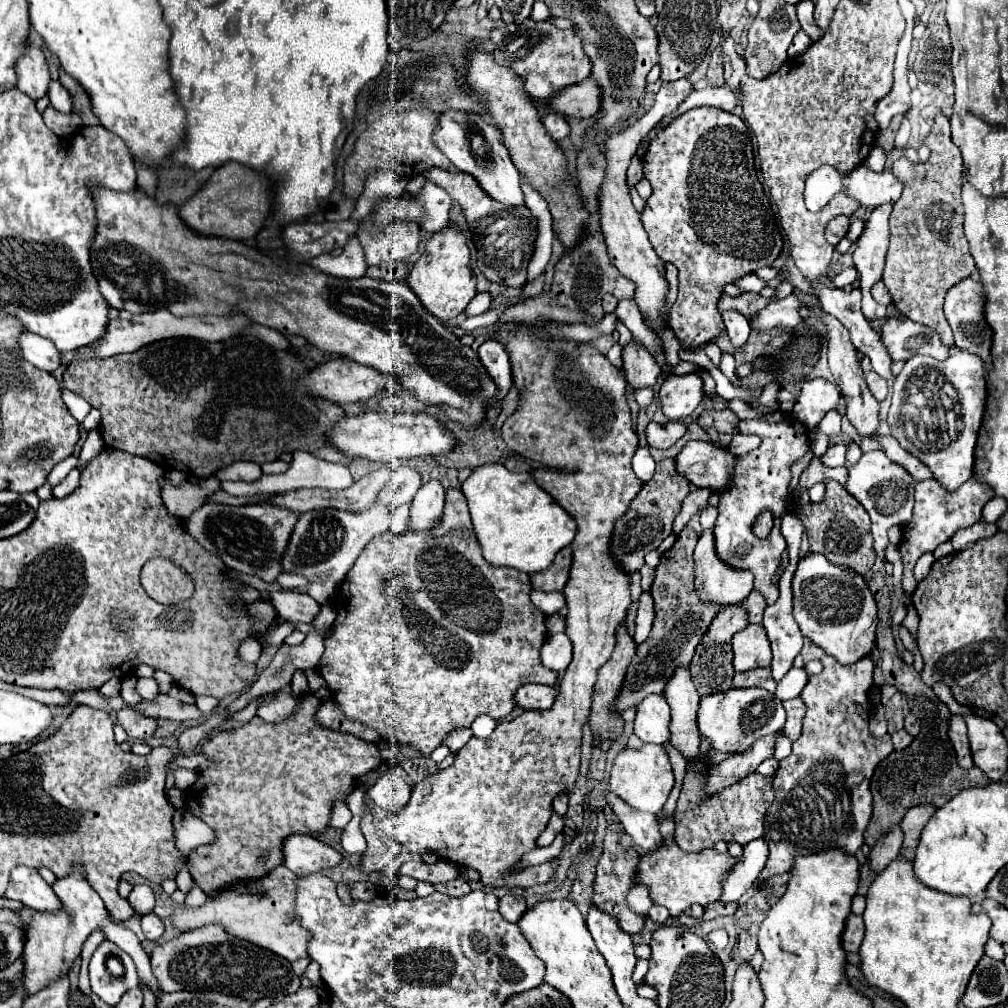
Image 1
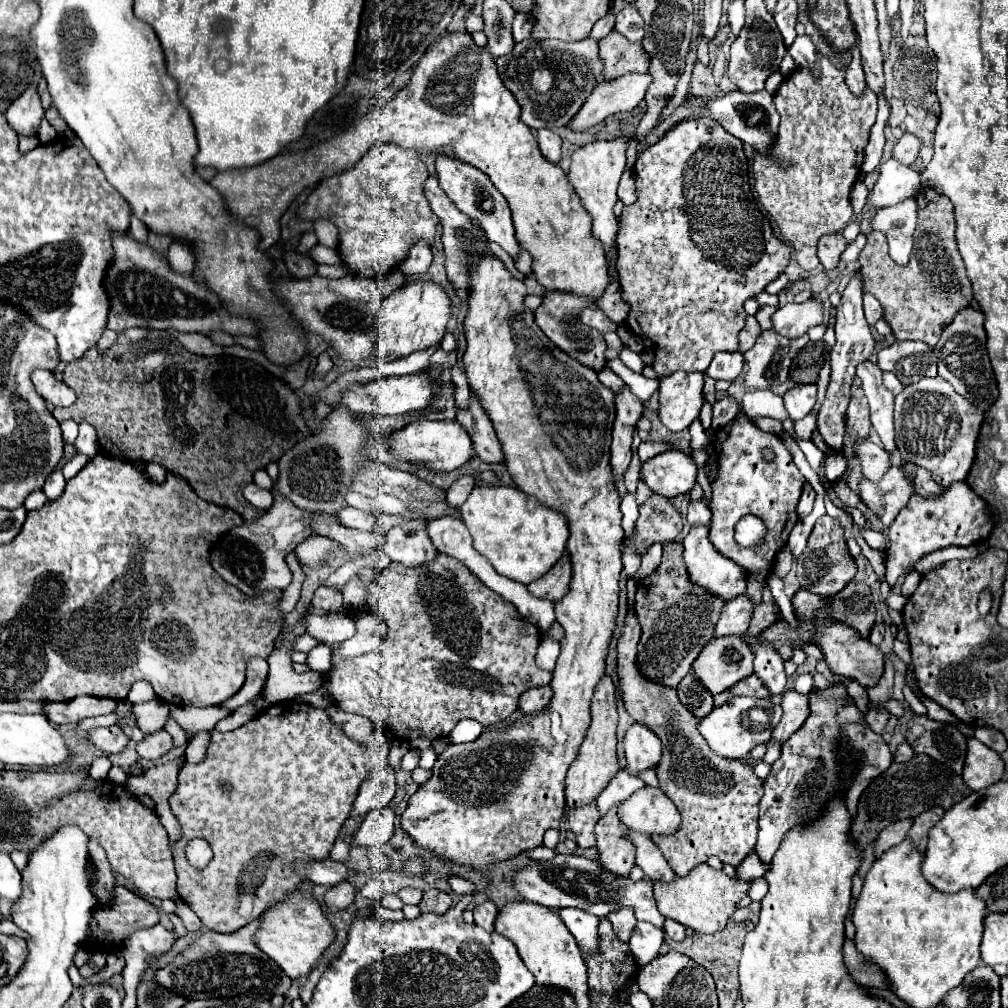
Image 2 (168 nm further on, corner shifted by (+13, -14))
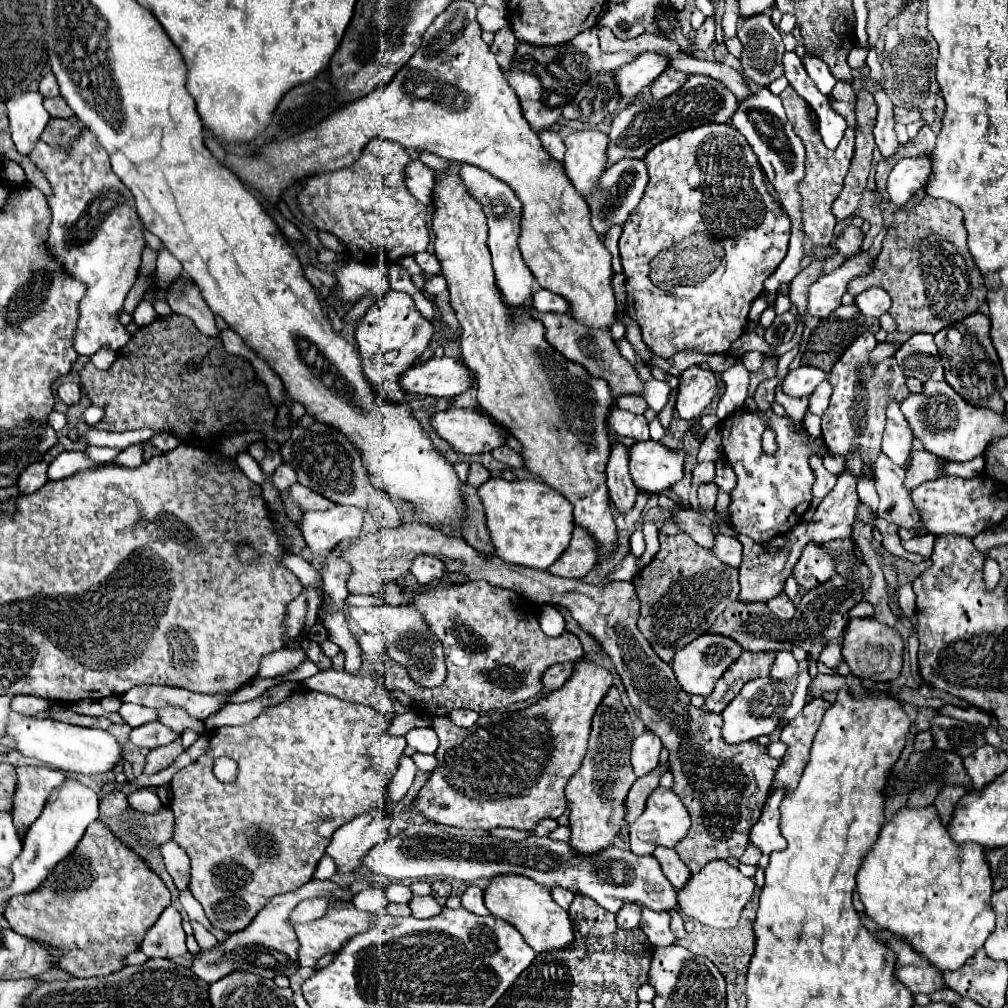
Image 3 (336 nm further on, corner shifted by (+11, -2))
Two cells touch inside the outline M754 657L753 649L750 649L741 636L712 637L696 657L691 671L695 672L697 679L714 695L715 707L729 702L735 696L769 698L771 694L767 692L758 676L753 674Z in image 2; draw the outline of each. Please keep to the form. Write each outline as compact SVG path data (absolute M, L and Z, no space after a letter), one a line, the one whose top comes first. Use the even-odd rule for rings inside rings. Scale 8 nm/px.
M741 636L712 637L691 671L712 695L720 694L753 674L753 649Z
M751 674L751 676L740 680L740 682L734 684L734 686L731 686L731 688L727 688L727 690L724 690L724 692L721 692L720 694L715 694L715 707L729 702L729 700L731 698L734 698L735 696L763 699L769 698L771 694L767 692L767 690L761 683L761 680L758 679L758 676Z

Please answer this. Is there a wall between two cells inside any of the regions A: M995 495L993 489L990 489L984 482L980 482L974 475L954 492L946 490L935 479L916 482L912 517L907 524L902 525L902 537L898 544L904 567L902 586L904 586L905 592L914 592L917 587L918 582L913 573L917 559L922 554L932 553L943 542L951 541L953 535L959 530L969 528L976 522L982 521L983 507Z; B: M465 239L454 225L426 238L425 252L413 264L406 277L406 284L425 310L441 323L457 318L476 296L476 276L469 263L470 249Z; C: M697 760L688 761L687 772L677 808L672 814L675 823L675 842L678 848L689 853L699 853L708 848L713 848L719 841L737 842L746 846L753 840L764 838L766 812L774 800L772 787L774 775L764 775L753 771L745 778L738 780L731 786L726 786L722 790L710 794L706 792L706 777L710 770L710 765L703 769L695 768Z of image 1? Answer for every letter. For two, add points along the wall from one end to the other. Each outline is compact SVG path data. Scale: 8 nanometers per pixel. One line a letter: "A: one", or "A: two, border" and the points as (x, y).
A: one
B: one
C: one

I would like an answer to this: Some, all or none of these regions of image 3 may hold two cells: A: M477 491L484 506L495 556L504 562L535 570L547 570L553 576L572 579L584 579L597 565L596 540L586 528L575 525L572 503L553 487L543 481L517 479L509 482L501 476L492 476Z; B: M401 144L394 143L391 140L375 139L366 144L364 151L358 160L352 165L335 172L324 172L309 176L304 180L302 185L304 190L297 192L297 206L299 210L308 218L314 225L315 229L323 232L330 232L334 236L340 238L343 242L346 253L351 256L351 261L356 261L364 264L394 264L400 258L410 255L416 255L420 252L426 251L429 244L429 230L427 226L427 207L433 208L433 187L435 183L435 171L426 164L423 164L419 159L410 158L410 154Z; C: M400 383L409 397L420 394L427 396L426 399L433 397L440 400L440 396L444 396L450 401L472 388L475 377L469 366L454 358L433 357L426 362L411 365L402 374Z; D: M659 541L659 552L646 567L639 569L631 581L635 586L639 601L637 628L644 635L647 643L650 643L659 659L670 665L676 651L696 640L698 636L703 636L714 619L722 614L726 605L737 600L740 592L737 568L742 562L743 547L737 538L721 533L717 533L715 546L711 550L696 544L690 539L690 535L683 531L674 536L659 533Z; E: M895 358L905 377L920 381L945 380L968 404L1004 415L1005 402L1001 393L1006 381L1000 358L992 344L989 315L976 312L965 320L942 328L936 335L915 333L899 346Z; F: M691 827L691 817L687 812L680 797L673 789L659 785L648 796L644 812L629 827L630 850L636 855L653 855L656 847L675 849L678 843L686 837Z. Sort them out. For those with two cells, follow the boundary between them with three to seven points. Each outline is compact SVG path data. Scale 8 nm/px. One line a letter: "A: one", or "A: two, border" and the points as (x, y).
A: two, border (575, 525), (568, 546), (547, 570)
B: two, border (413, 159), (403, 169), (402, 179), (410, 193), (427, 206)
C: one
D: two, border (711, 548), (724, 563), (736, 569)
E: two, border (934, 335), (934, 343), (940, 357), (945, 379)
F: one

